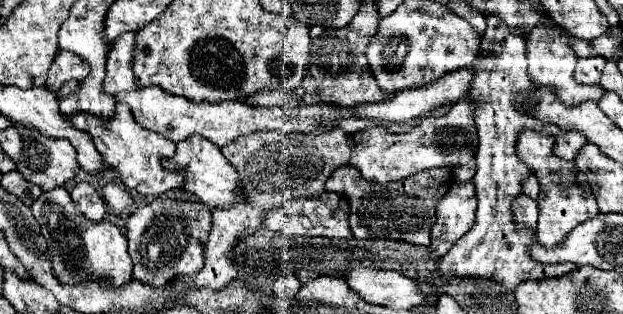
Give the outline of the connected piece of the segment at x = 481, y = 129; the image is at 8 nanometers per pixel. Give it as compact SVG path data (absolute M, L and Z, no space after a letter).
M487 16L487 30L481 38L481 52L491 50L491 56L497 60L485 60L475 66L475 78L471 80L471 90L467 98L479 98L479 110L475 110L475 124L479 134L477 146L477 164L479 170L473 178L477 186L477 222L475 226L439 260L437 276L443 280L449 278L491 278L499 284L505 284L507 290L515 290L525 280L541 280L541 278L561 278L563 274L571 274L579 270L575 264L539 264L529 256L529 246L535 238L531 228L517 230L513 222L511 202L521 194L521 180L533 174L515 154L517 134L525 128L549 132L557 138L555 156L563 160L573 160L579 148L587 142L579 132L563 132L557 126L549 126L539 122L535 116L526 112L517 112L513 108L513 96L517 92L531 90L531 78L527 78L527 58L525 58L525 40L511 34L511 30L497 18Z

